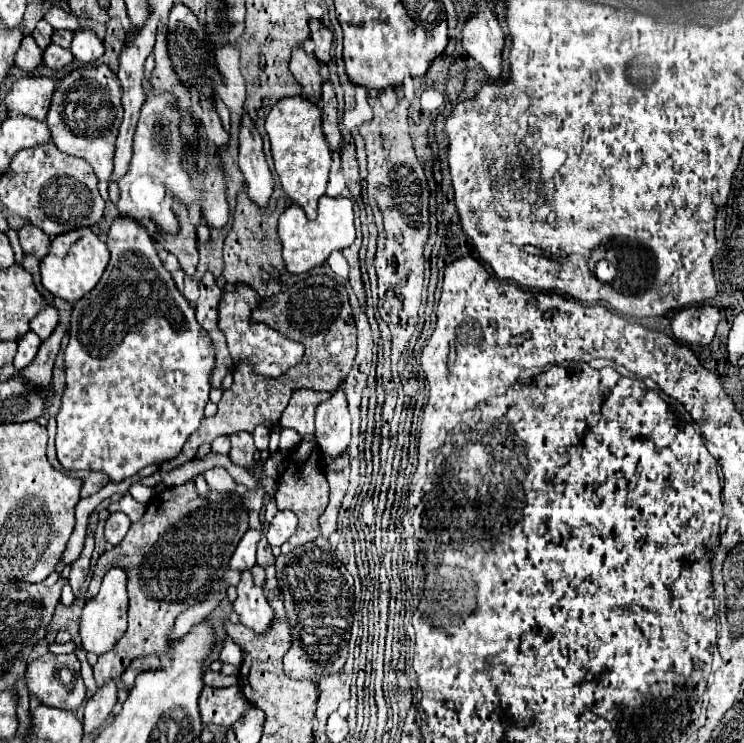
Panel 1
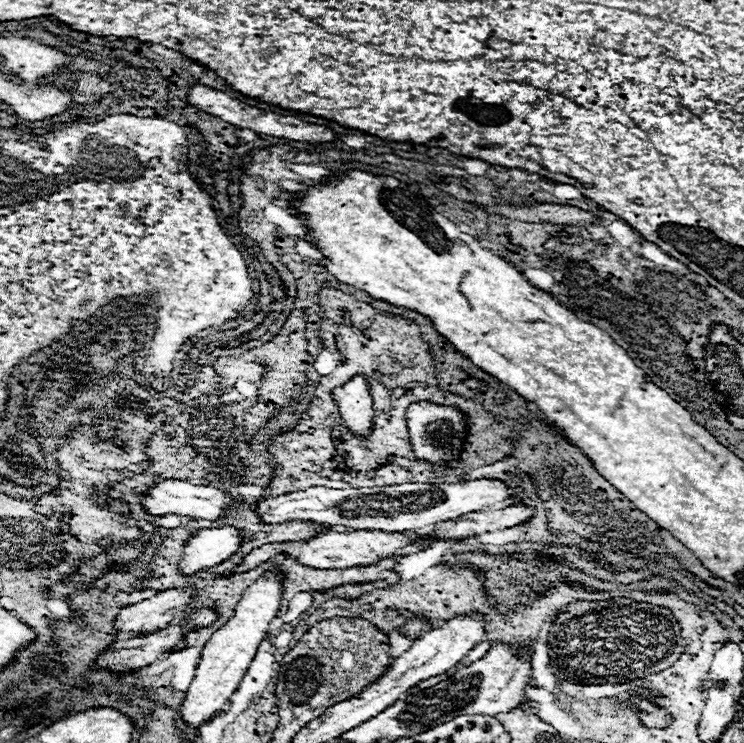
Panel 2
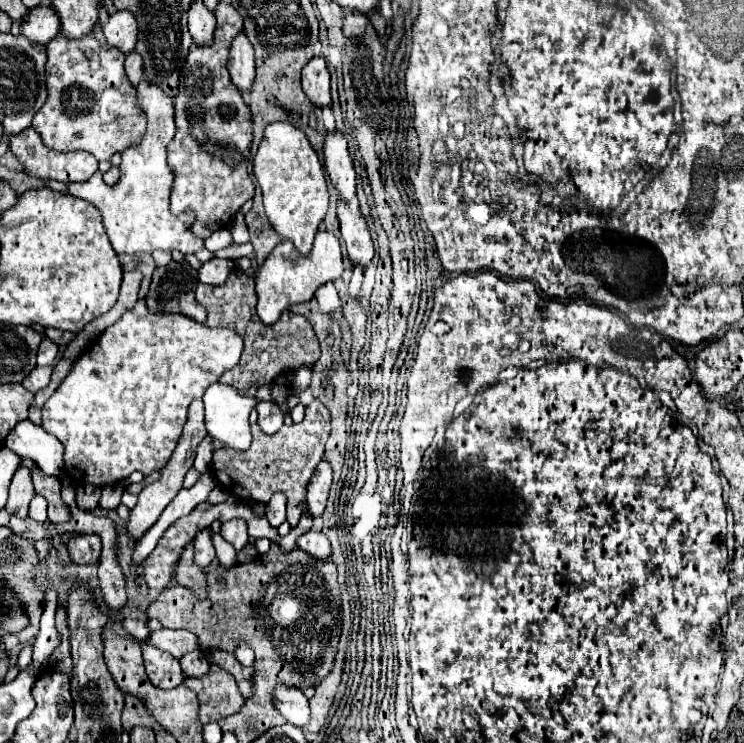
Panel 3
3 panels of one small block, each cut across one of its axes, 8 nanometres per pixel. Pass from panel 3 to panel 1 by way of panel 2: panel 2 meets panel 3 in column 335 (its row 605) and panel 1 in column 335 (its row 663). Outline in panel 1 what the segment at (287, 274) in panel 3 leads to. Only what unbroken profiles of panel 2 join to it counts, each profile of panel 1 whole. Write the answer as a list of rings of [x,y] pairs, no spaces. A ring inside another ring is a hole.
[[[322,196],[318,204],[318,218],[310,222],[304,214],[304,210],[296,204],[292,204],[278,220],[278,238],[282,242],[282,258],[286,264],[286,270],[290,274],[304,274],[310,272],[316,266],[322,266],[326,258],[336,252],[350,246],[356,238],[354,228],[354,212],[352,202],[348,198],[328,198]]]

